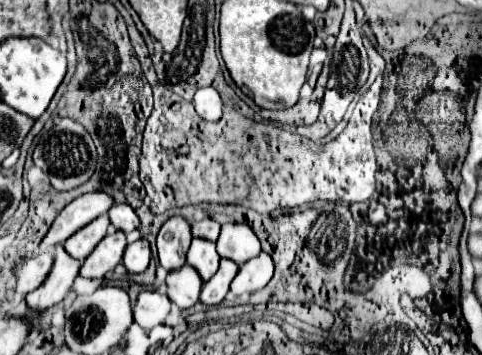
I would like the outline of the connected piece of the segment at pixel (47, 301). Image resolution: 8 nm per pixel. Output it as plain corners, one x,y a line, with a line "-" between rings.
57,245
53,269
49,277
43,281
43,285
27,295
25,299
27,307
35,313
45,313
49,307
61,303
65,295
71,291
71,285
79,273
79,267
81,267
79,261
67,255
63,245

